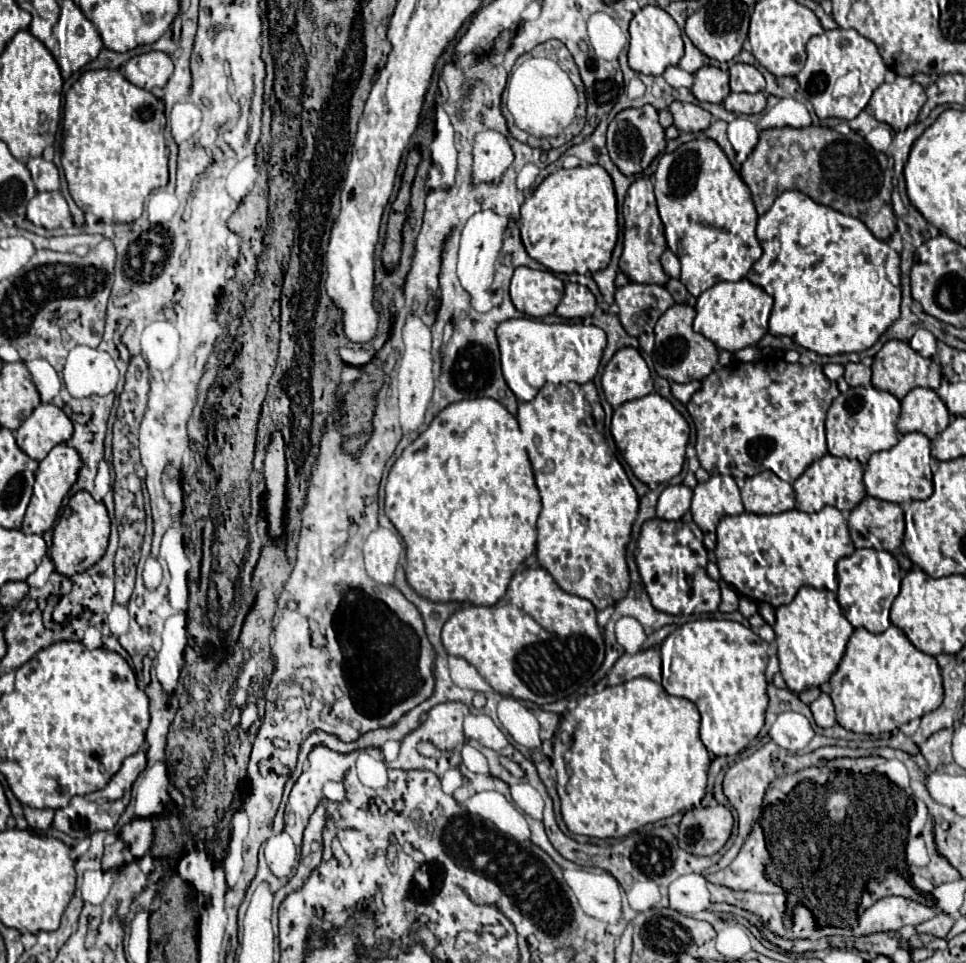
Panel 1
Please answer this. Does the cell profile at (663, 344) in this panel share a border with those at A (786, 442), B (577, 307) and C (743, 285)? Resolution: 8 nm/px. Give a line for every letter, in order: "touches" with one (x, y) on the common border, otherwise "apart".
A: touches (710, 373)
B: apart
C: touches (702, 333)

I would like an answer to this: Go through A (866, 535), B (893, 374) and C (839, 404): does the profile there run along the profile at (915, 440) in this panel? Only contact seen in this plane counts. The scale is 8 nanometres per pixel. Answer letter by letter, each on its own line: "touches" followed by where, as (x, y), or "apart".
A: touches (885, 500)
B: apart
C: touches (883, 449)

